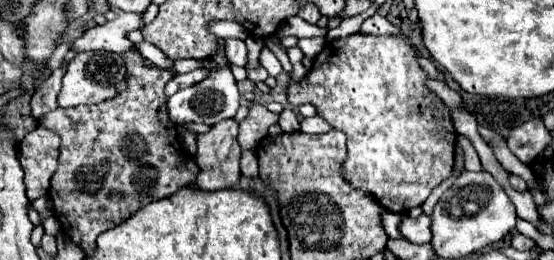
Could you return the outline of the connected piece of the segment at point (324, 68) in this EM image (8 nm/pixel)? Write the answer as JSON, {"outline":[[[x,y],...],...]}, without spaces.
{"outline":[[[352,34],[326,42],[324,50],[314,58],[306,80],[290,84],[288,100],[292,106],[314,104],[328,124],[348,136],[348,158],[342,172],[352,186],[368,190],[388,212],[406,214],[410,208],[422,206],[432,188],[444,182],[454,170],[454,142],[458,136],[450,122],[450,110],[426,88],[424,80],[426,74],[406,42],[392,36]]]}

